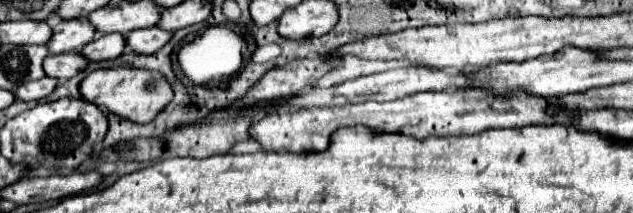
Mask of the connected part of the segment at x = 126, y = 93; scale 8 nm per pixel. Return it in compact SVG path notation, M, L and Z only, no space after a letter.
M107 67L97 69L89 73L81 87L79 87L83 99L93 101L99 107L107 107L111 113L125 117L127 121L137 123L149 123L161 113L173 99L173 89L165 75L149 69L133 69L133 67Z

